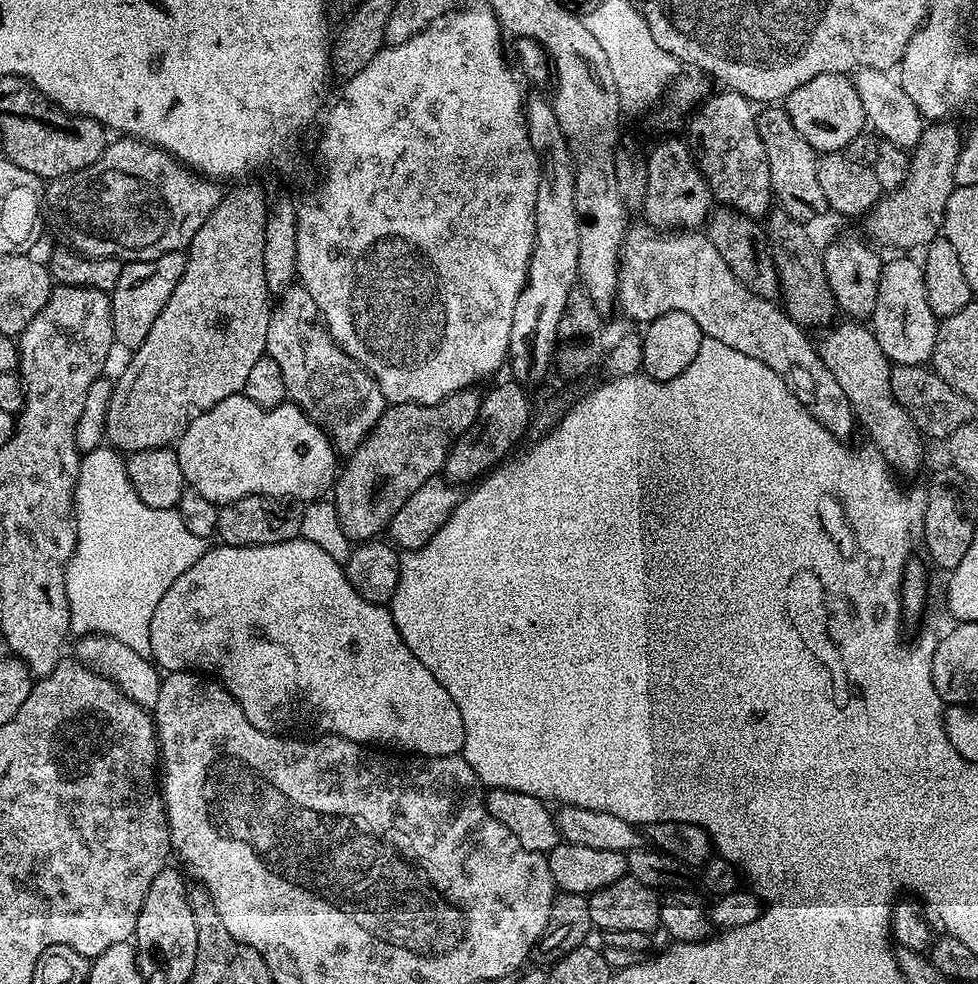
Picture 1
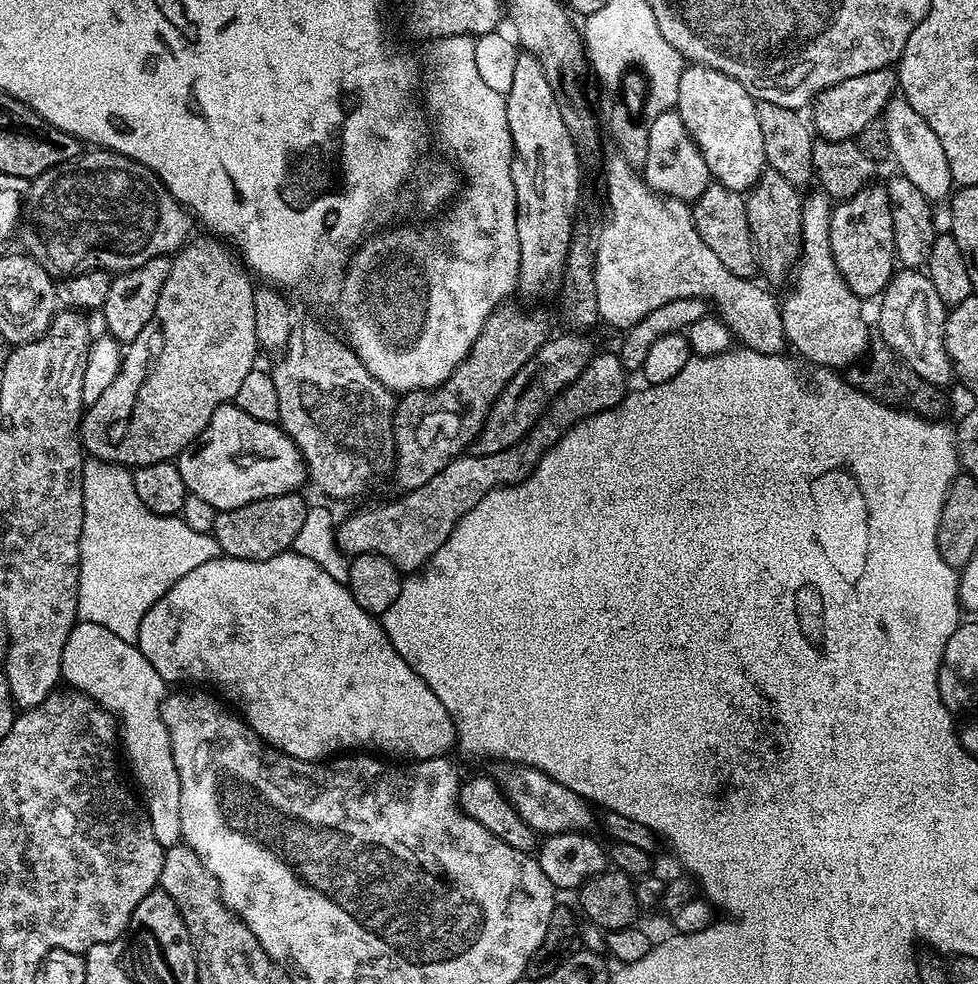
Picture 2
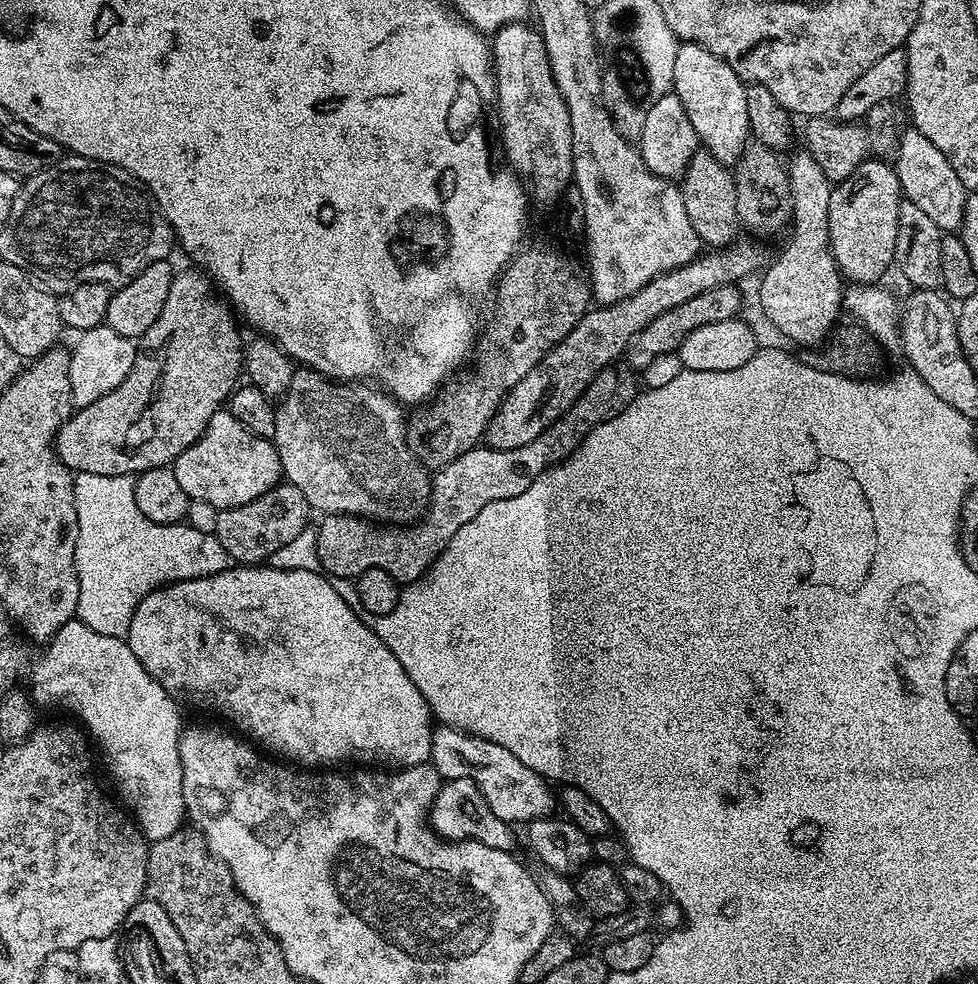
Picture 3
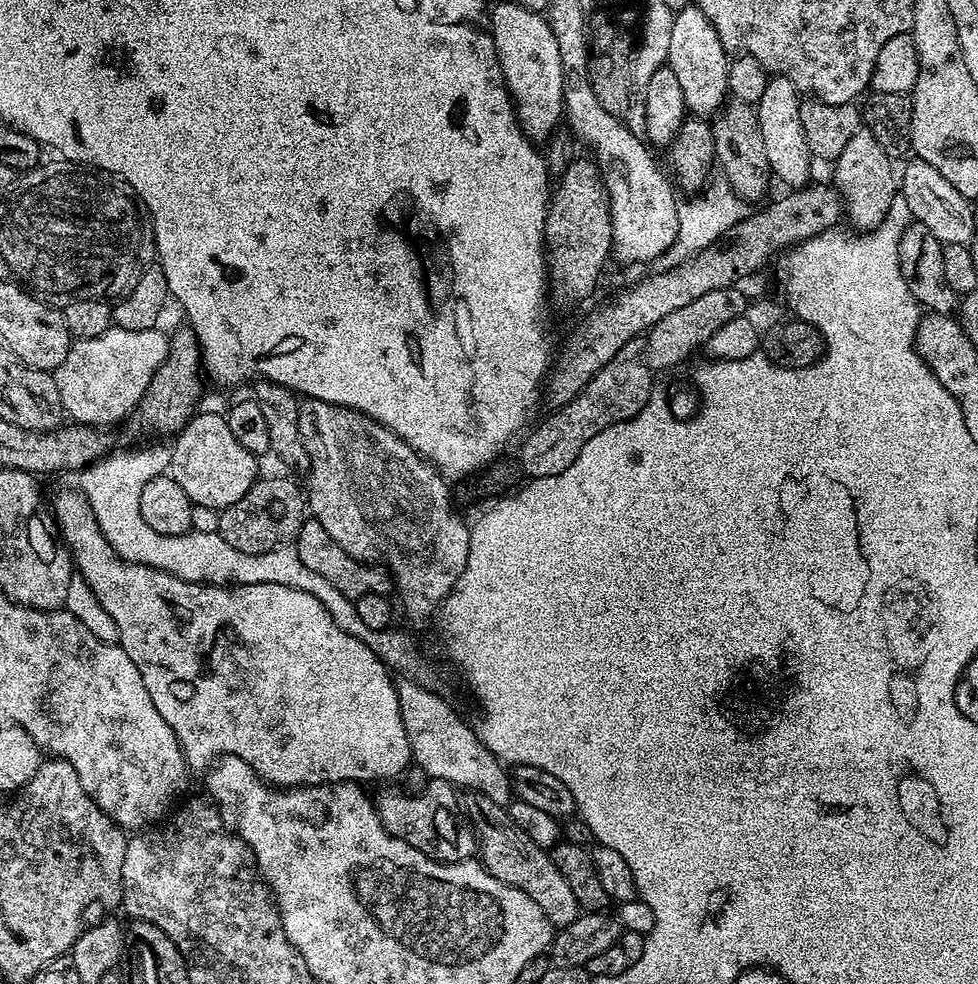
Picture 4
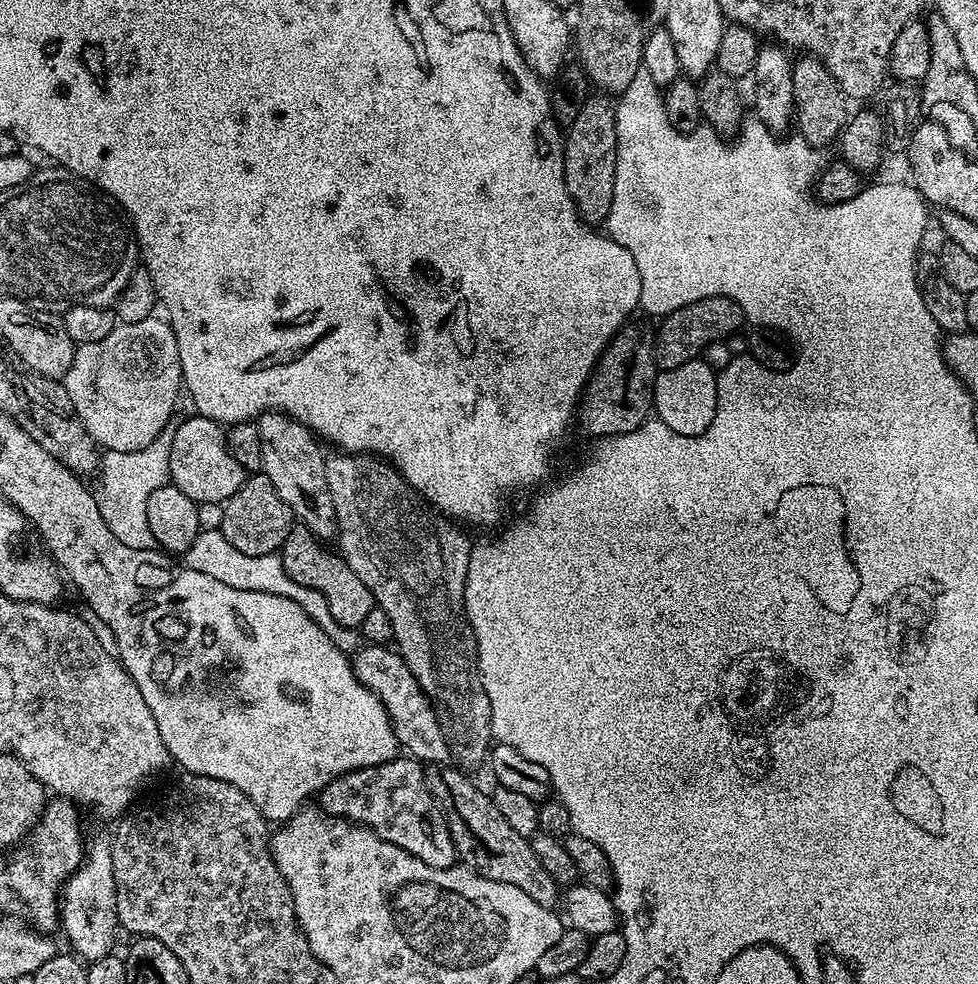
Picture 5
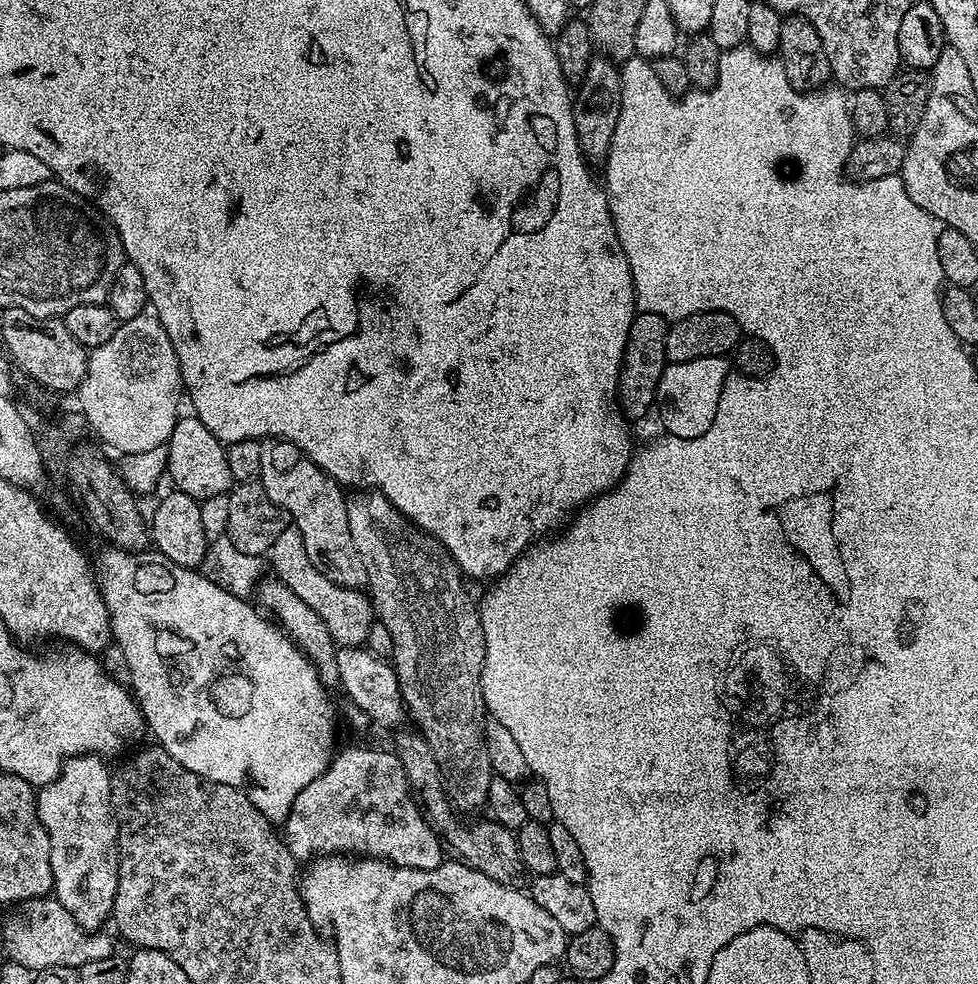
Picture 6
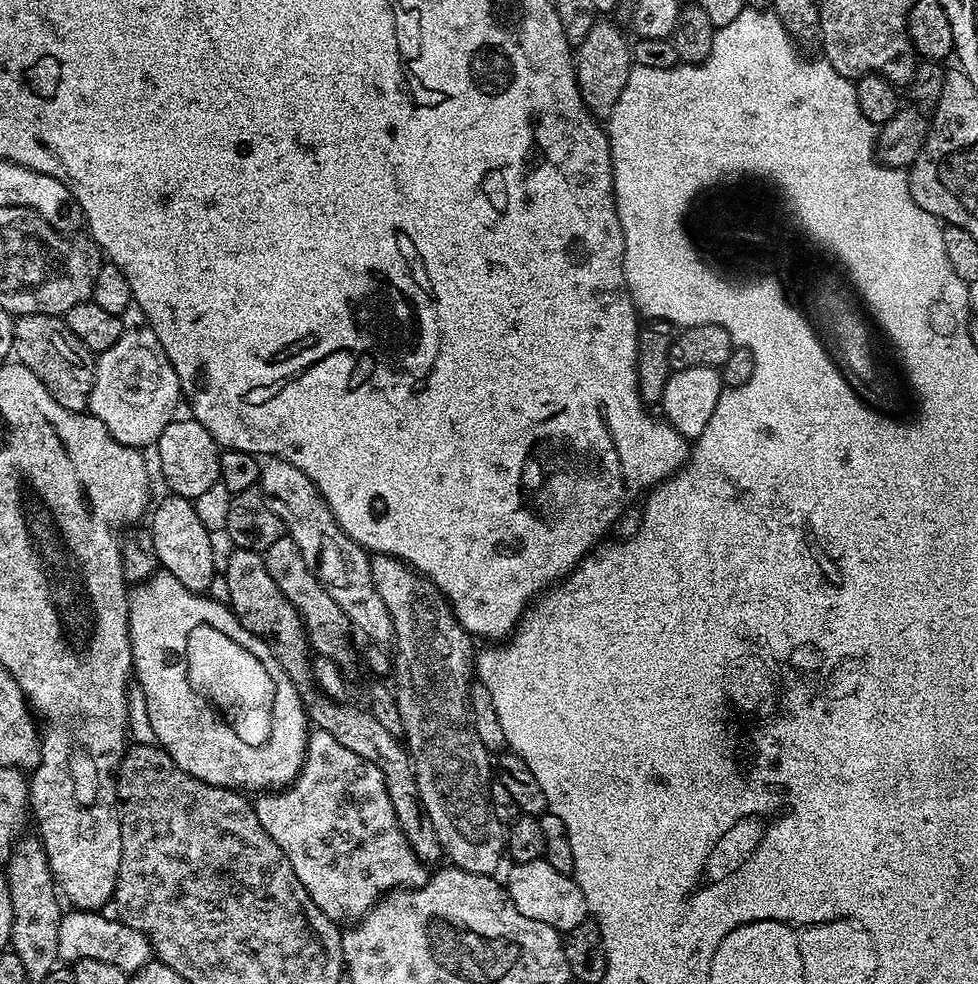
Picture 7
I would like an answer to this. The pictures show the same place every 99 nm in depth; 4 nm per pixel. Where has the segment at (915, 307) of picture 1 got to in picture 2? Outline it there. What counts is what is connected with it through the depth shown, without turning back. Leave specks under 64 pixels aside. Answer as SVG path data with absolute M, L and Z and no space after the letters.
M900 270L893 275L892 281L879 297L880 332L879 339L905 360L926 382L937 386L953 383L952 363L944 345L944 318L946 307L934 290L927 275L920 270Z

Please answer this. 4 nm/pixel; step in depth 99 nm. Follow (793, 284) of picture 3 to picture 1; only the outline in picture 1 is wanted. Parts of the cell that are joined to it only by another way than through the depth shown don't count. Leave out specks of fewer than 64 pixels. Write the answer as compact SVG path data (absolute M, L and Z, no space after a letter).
M833 323L824 330L829 332L819 333L821 336L816 344L816 352L822 362L826 362L826 370L830 370L830 374L838 378L842 390L846 390L846 398L850 398L857 421L868 431L869 438L873 440L869 441L876 450L884 455L885 460L897 473L912 472L920 464L922 436L917 432L910 414L894 398L890 386L893 365L886 358L886 354L882 354L882 346L878 346L878 338L867 323L840 323Z

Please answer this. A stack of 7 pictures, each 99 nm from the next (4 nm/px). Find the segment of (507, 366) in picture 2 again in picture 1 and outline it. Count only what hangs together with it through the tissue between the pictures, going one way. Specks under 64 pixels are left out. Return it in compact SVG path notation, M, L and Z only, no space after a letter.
M472 388L433 404L388 404L371 434L343 461L334 481L340 531L352 542L368 542L392 523L406 498L443 469L448 451L478 418L481 393Z

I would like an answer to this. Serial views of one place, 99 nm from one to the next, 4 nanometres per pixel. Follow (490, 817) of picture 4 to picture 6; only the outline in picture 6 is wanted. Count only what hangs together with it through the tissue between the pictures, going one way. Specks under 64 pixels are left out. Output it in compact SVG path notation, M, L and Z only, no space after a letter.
M419 731L395 733L396 745L394 751L400 760L401 766L408 779L408 785L412 787L412 794L416 797L417 804L422 806L422 811L429 824L436 829L442 837L443 843L449 849L457 852L459 859L470 865L474 870L486 874L486 878L494 878L499 884L515 885L520 875L525 875L526 869L520 851L516 845L516 832L511 828L503 828L491 818L476 820L473 824L463 824L461 817L454 811L446 789L439 773L440 767L430 750L430 746L424 741Z

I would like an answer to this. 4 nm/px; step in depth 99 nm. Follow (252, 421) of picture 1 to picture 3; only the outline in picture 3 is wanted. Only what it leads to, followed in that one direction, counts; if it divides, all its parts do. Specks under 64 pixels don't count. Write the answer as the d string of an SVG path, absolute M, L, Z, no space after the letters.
M221 410L210 418L206 430L176 459L176 463L171 465L173 474L178 478L182 485L182 490L186 490L189 500L201 500L210 502L217 510L222 508L233 508L242 506L262 494L266 494L282 480L282 469L280 467L280 456L276 452L276 445L269 437L255 436L238 418L234 418L231 411Z

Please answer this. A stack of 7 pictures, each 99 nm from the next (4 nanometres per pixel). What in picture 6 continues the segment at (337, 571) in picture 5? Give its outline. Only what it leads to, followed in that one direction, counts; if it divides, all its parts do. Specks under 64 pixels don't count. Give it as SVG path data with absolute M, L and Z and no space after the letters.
M289 526L278 534L274 546L266 554L271 575L286 585L322 622L326 622L326 630L330 630L330 638L340 648L359 648L367 645L370 626L374 623L372 601L361 589L338 586L338 582L330 582L314 562L310 562L310 554L306 554L306 542L302 542L302 534L294 526Z

